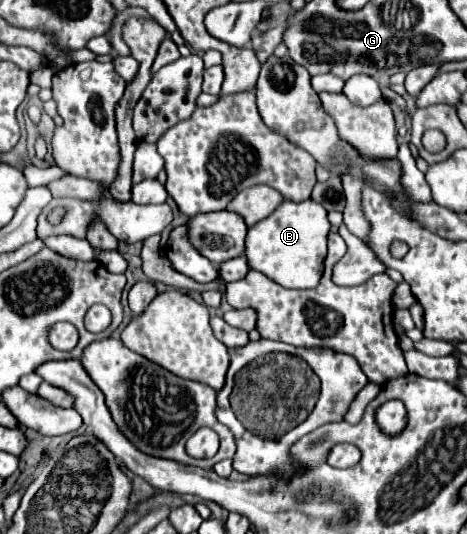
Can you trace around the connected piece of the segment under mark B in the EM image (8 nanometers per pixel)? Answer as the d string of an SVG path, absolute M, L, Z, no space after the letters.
M311 198L299 204L283 200L271 216L249 228L249 234L245 238L245 258L249 262L249 268L267 274L267 278L279 286L291 290L309 290L315 288L323 276L327 234L327 210L319 202Z

